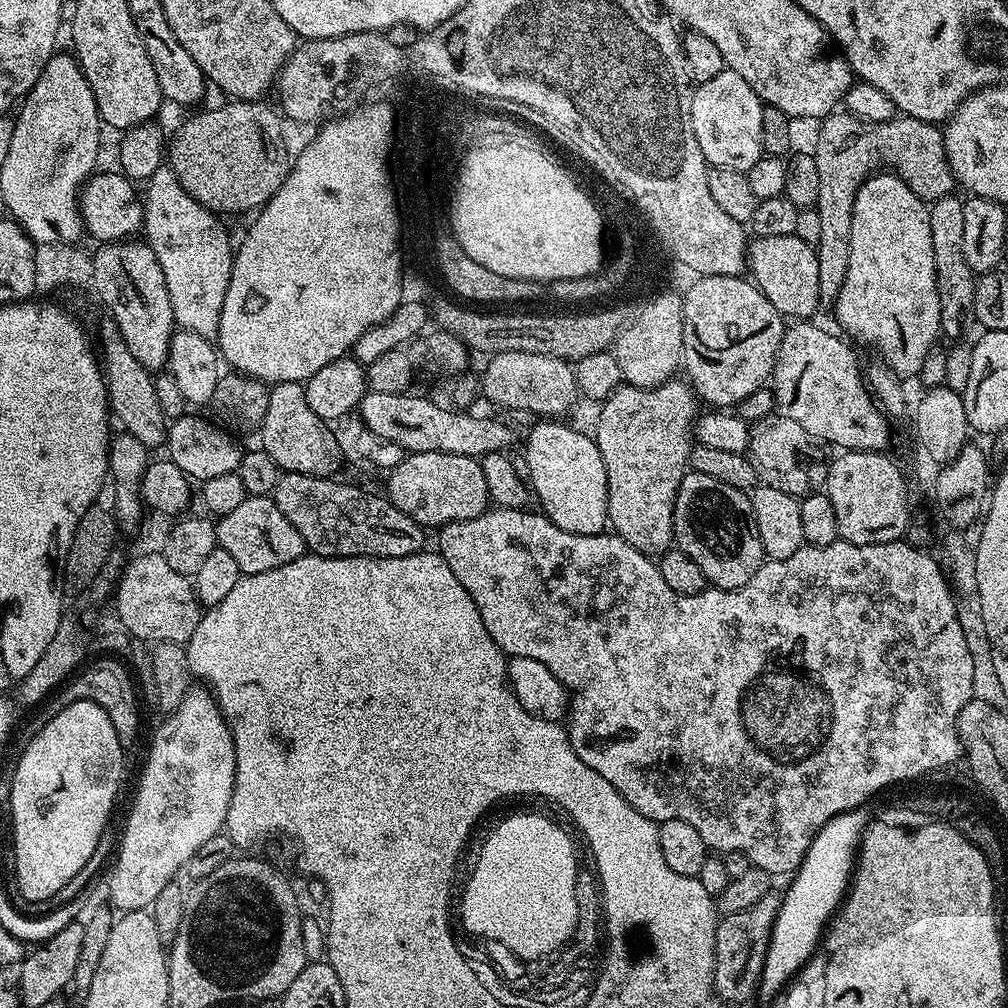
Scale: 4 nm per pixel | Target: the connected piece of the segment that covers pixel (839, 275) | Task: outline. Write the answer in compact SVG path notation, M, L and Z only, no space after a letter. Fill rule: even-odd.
M837 110L832 115L824 117L819 128L820 133L816 136L816 149L814 149L818 166L818 202L815 209L818 218L822 218L822 238L816 248L818 294L821 305L832 306L835 305L836 296L842 290L842 282L846 282L846 266L850 266L850 230L854 198L869 176L881 169L891 170L899 174L906 182L906 186L910 186L910 190L914 190L914 194L918 194L918 198L922 198L925 202L953 195L957 183L946 158L943 131L937 125L925 120L900 114L881 124L868 124L857 116L851 116L847 110Z

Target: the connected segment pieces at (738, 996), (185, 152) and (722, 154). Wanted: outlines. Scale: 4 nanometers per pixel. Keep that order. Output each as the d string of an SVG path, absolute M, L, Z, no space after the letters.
M775 891L768 892L761 901L754 902L754 906L738 910L738 914L725 916L717 923L714 942L716 973L712 976L712 986L721 1001L740 1004L757 995L772 931L780 913L781 897L776 895Z
M263 101L224 103L228 104L200 112L182 123L168 144L168 163L183 190L220 216L263 207L290 171L279 113Z
M725 70L699 83L692 93L690 118L704 161L713 168L738 170L746 174L750 166L765 155L762 146L762 114L765 107L764 101L754 94L754 90L750 90L749 84L733 72Z

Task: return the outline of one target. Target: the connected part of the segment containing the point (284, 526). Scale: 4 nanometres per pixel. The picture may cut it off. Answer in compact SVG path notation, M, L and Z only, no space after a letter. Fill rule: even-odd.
M248 496L242 506L234 509L234 514L226 514L215 521L216 543L222 550L230 550L234 554L234 562L238 562L241 573L262 574L262 570L274 570L278 566L286 566L286 562L294 562L305 555L302 534L282 518L278 506L271 496Z

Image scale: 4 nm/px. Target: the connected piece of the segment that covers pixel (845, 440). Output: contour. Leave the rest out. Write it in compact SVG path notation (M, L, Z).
M796 322L785 327L784 337L776 355L776 366L770 377L770 389L776 401L776 412L798 422L798 425L808 431L816 441L825 445L833 444L836 450L884 452L892 440L892 432L887 424L889 421L882 415L872 393L866 387L862 364L860 368L855 354L852 353L853 345L835 331L827 332L826 329L812 323L816 322Z

